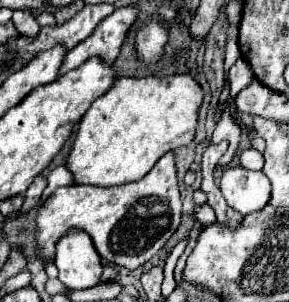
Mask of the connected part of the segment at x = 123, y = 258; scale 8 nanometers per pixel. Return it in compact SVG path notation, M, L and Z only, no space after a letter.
M168 152L156 162L146 178L120 186L84 186L70 184L58 188L38 212L38 250L42 260L54 258L56 240L70 228L80 228L92 236L98 254L116 266L134 270L148 262L174 234L180 224L182 202L176 178L176 154Z

